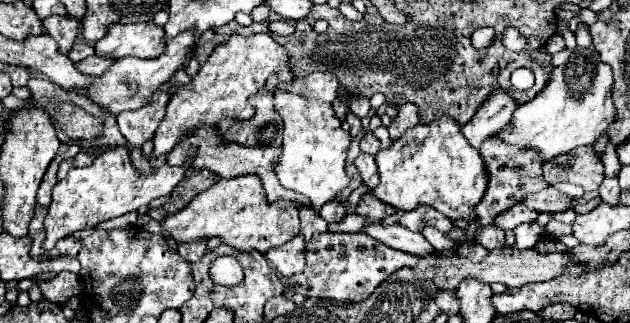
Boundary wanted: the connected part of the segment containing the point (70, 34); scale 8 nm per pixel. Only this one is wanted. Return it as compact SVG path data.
M49 16L43 20L43 28L45 28L45 34L55 38L55 42L59 44L59 52L63 52L63 54L71 52L73 42L79 34L77 20L69 18L69 16Z

